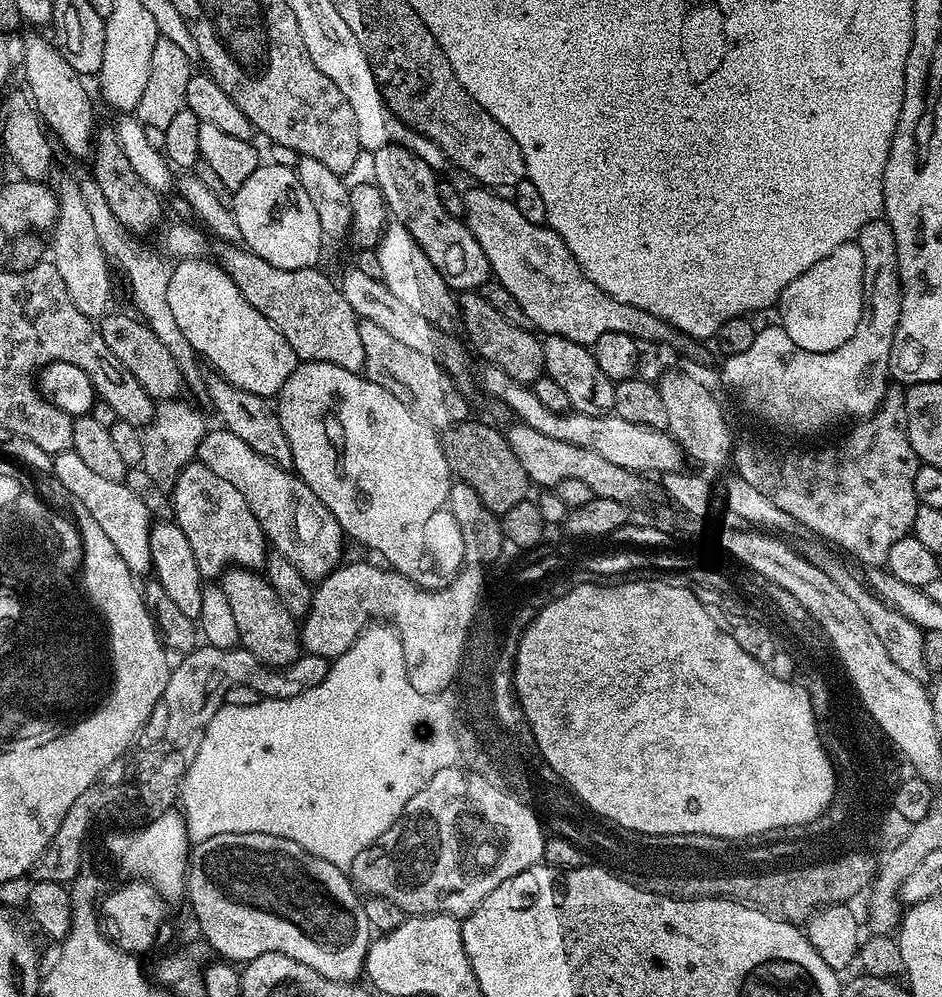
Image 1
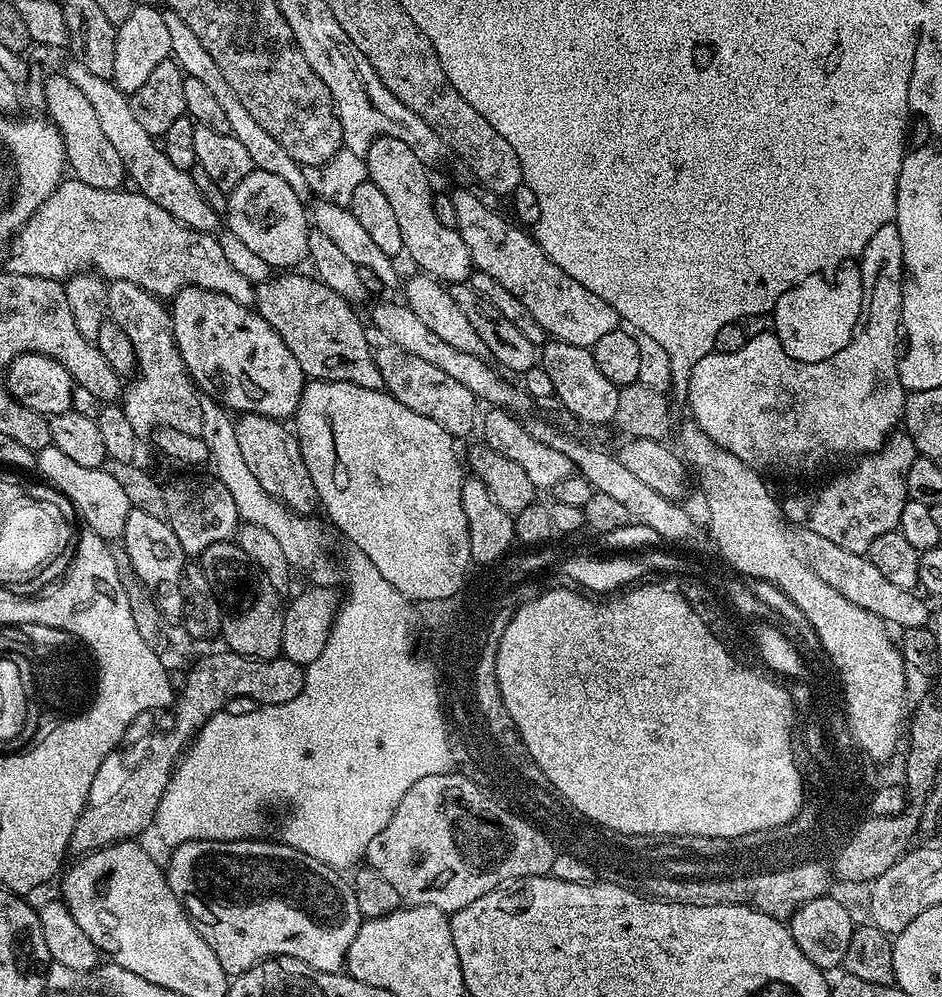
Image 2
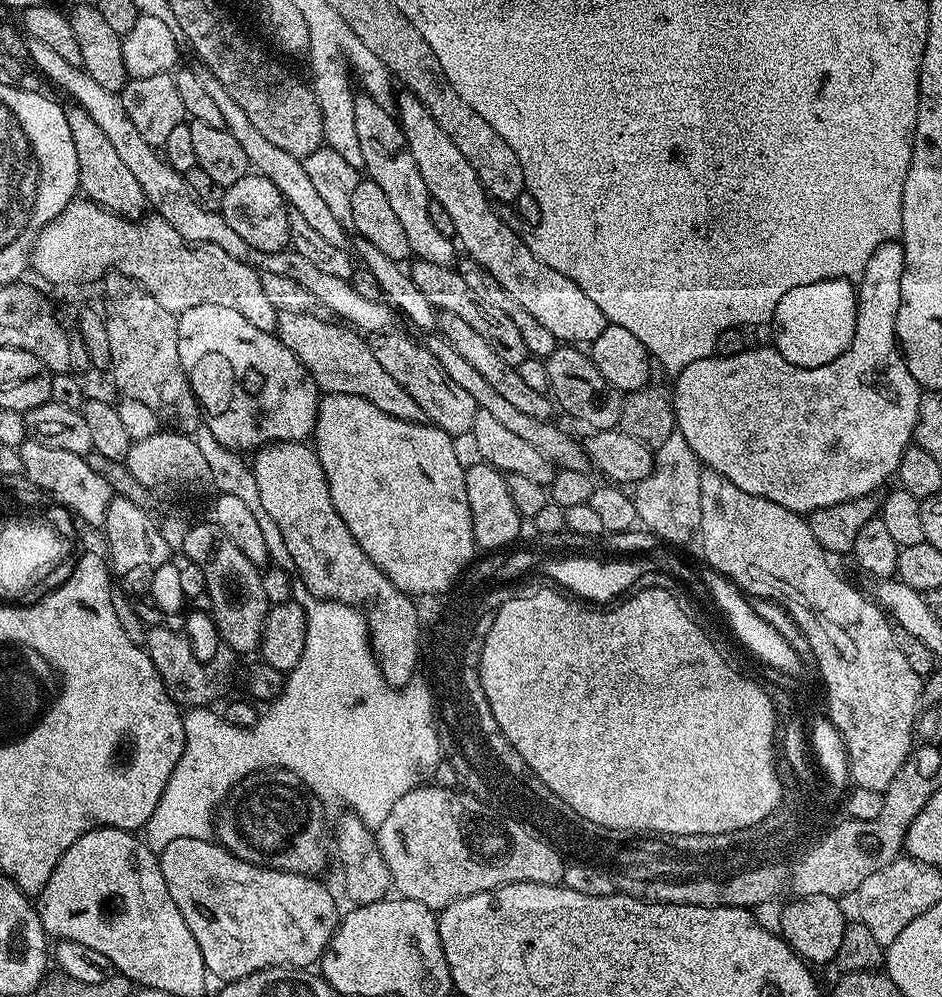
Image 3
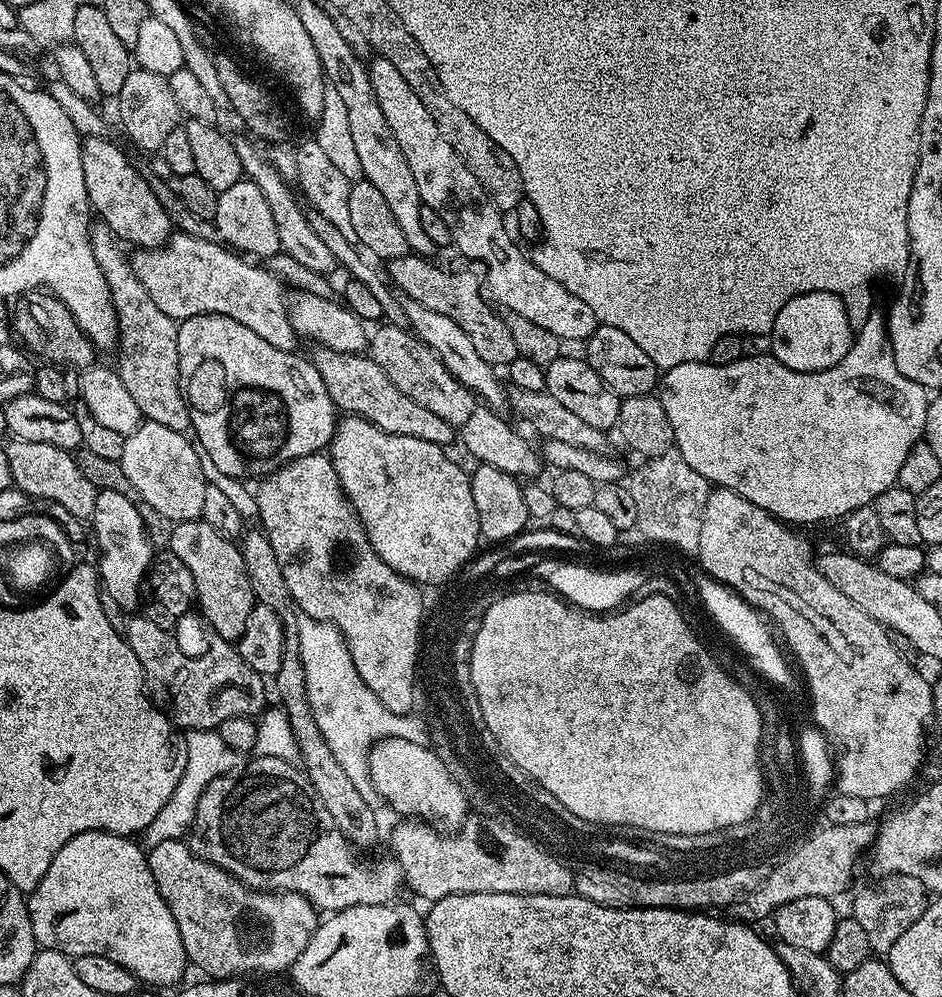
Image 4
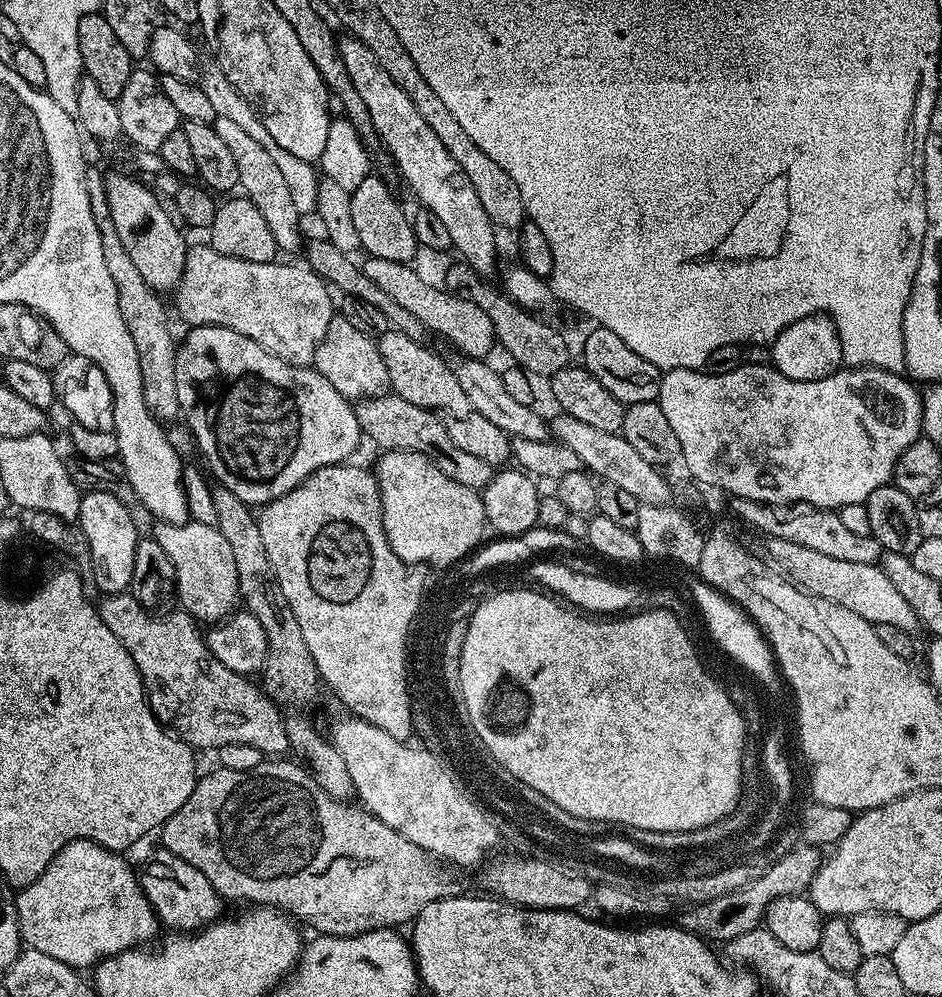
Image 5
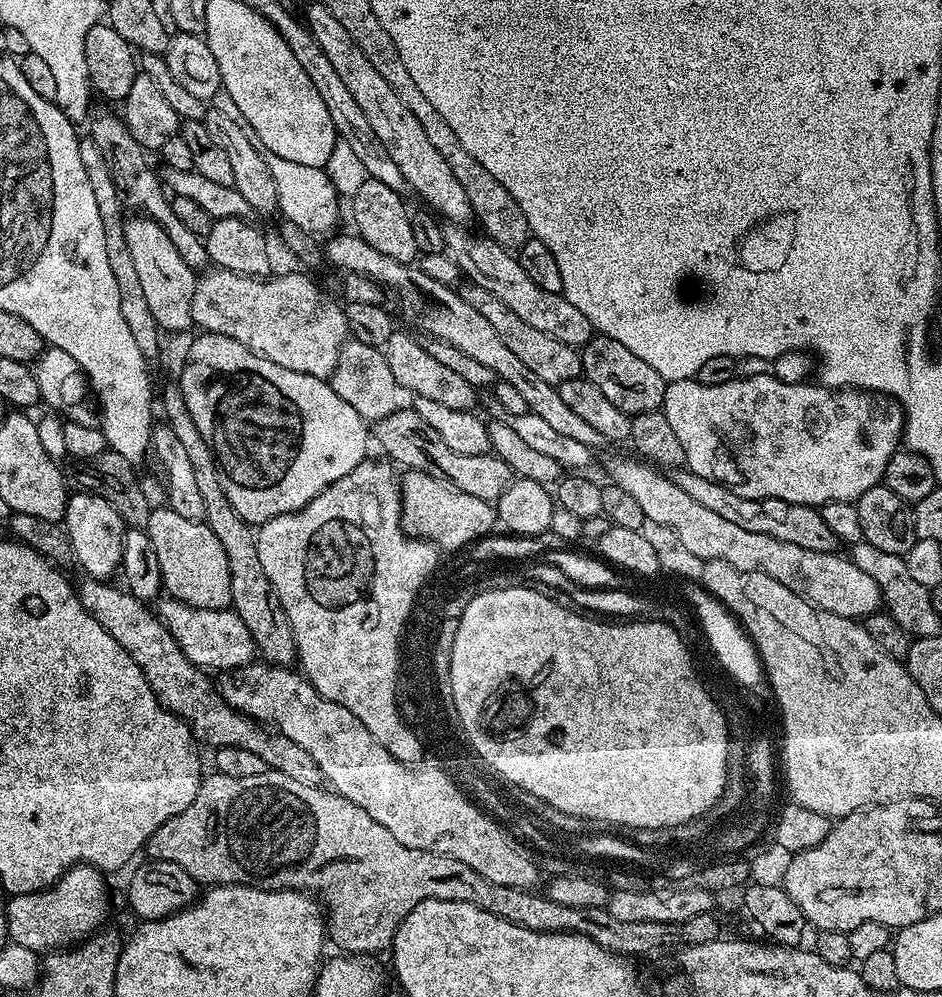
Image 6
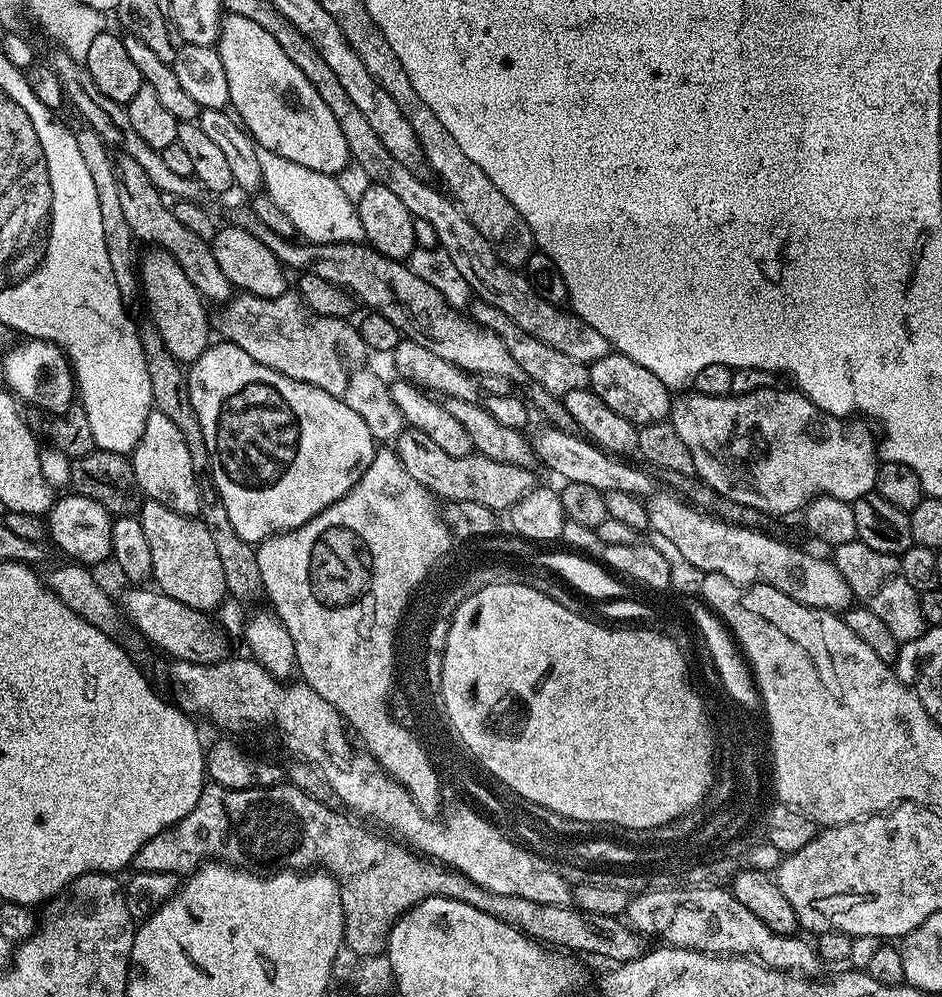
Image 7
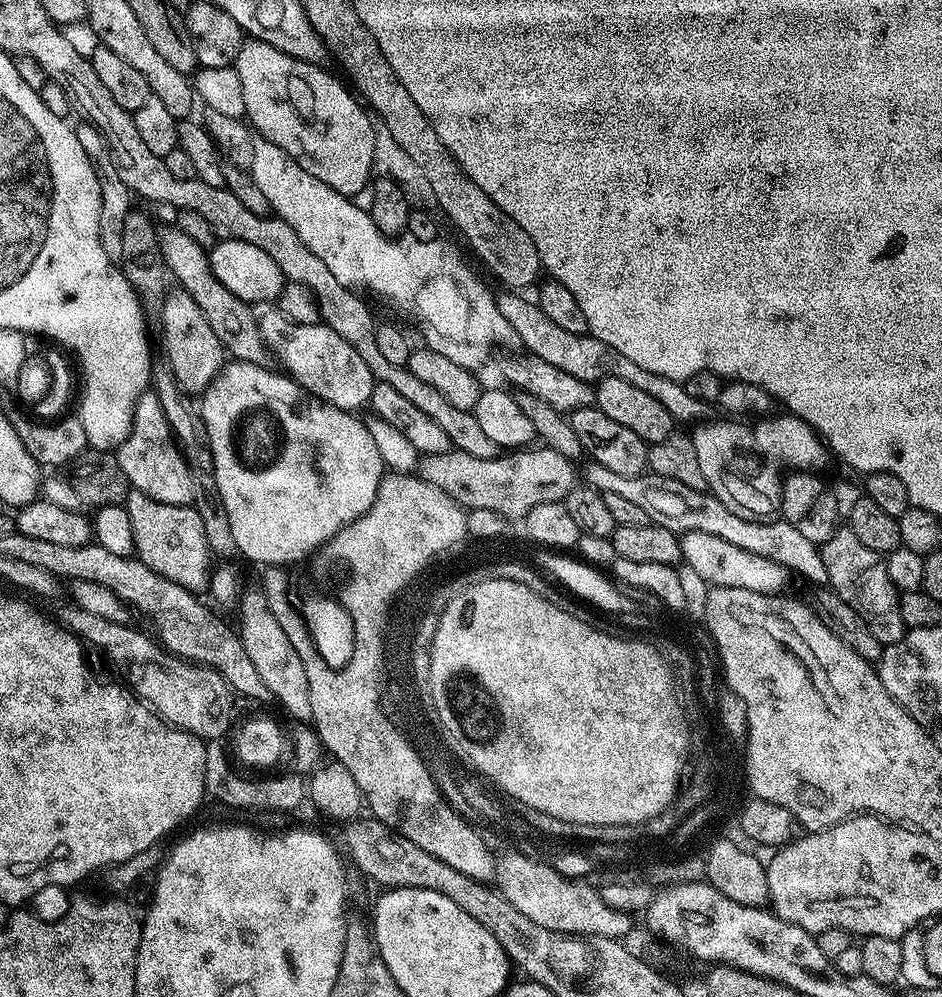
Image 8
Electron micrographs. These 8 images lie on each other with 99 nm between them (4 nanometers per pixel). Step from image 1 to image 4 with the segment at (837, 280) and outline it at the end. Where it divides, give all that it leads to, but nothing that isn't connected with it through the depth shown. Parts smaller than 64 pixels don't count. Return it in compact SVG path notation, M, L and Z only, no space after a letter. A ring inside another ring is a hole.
M810 291L796 295L782 306L771 330L771 355L796 373L814 373L837 365L849 353L854 326L849 322L844 300L833 292Z

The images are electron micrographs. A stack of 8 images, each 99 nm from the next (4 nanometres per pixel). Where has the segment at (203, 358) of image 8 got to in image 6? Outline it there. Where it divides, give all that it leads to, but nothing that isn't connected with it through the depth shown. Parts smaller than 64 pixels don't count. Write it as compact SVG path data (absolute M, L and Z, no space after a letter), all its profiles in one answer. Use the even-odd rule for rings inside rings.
M143 214L129 215L124 221L124 237L126 238L126 250L130 250L130 259L134 262L134 271L138 273L138 283L142 286L142 294L150 306L150 314L154 314L157 326L165 333L184 332L193 327L192 323L192 299L198 279L197 273L182 260L178 249L170 242L166 230L158 221Z

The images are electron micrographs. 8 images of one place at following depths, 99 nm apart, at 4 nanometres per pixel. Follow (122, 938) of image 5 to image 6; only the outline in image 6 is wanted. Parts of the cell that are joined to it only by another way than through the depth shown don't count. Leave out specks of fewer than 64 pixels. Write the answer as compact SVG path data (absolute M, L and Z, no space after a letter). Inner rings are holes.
M74 864L59 880L42 892L12 896L3 905L6 910L8 939L39 954L64 950L99 933L108 916L108 884L105 873L90 864Z

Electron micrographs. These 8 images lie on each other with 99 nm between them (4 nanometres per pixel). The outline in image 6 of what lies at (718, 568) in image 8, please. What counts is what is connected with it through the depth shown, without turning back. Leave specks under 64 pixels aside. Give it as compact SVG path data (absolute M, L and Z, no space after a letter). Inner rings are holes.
M612 456L605 462L607 479L622 486L633 498L638 498L645 520L661 523L681 536L682 543L692 554L702 560L721 560L730 562L743 572L761 572L794 590L815 608L838 614L847 620L863 621L872 613L879 613L882 608L878 582L862 570L858 570L847 555L836 552L818 553L806 550L793 543L778 541L766 534L752 534L726 522L719 514L714 514L690 498L685 490L680 490L663 471L641 462L639 459L627 460L624 456Z

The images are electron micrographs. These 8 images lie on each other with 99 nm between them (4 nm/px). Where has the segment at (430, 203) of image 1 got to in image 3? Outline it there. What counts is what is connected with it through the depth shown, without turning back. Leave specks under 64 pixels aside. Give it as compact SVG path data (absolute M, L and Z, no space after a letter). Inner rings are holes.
M367 94L356 96L354 126L358 130L358 146L362 146L363 171L367 179L382 186L382 194L386 194L398 223L404 227L412 256L418 260L436 262L438 266L449 266L453 263L456 252L458 253L457 245L453 237L440 233L434 227L434 222L430 222L430 197L426 182L422 182L418 162L414 162L408 152L408 145L404 143L404 131L400 128L399 119L391 111L388 113L380 104L383 103L379 99Z

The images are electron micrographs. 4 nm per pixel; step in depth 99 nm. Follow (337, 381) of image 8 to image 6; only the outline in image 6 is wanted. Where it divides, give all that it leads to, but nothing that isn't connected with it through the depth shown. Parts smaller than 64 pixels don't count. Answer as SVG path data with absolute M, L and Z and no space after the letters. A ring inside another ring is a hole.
M215 266L201 271L192 299L193 325L204 332L234 338L234 342L242 342L242 346L254 354L270 362L278 362L278 366L286 366L286 370L298 370L298 374L310 374L319 380L328 380L338 362L340 347L350 336L343 307L328 300L327 294L308 276L299 276L296 272L275 276L268 279L243 276Z

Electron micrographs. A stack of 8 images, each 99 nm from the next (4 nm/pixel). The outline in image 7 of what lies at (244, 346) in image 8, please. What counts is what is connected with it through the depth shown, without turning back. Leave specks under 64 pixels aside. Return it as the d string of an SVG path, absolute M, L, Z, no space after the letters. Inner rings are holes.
M127 158L121 159L121 161L118 164L117 175L118 199L121 201L121 209L125 214L126 222L130 225L133 237L137 241L148 242L150 243L148 245L170 253L185 271L186 278L193 283L194 288L207 303L229 303L233 299L234 289L229 279L226 278L226 274L219 269L211 243L198 237L198 234L191 233L186 226L182 226L182 222L174 217L165 197L150 182L146 170L142 170L142 166L138 166L138 162Z

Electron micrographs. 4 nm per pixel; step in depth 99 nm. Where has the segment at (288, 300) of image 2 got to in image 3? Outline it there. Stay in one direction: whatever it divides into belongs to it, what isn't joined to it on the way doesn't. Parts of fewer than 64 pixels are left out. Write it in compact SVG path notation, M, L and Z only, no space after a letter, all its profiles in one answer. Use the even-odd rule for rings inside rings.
M281 312L278 316L278 335L281 342L304 363L304 369L314 378L321 393L354 394L366 398L366 402L378 406L378 410L387 416L423 421L422 406L418 406L418 402L414 402L414 398L410 398L410 394L406 394L406 390L402 390L402 386L398 386L398 382L394 382L382 366L378 366L371 343L359 331L336 324L311 312Z

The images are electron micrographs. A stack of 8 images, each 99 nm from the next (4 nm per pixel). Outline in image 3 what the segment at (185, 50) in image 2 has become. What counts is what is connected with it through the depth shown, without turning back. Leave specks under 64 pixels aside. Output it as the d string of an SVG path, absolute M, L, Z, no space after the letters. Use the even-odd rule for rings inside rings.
M207 70L198 71L198 82L202 82L202 86L210 93L210 98L214 98L214 103L222 113L224 127L227 128L230 134L234 134L235 140L238 141L238 146L242 146L242 151L246 153L249 165L259 175L266 177L270 182L274 182L274 186L278 186L279 192L283 194L285 203L293 211L301 214L302 218L326 242L332 243L333 246L338 246L339 248L347 247L349 245L347 227L338 222L331 209L327 207L327 203L321 199L321 195L313 187L309 175L303 169L301 157L294 154L286 154L286 150L274 146L274 142L270 142L270 138L264 137L254 127L254 122L250 122L250 118L246 118L246 110L242 110L242 106L238 106L238 102L234 102L234 98L230 98L230 94L226 94L222 82L218 82L218 78L214 78L212 72Z

